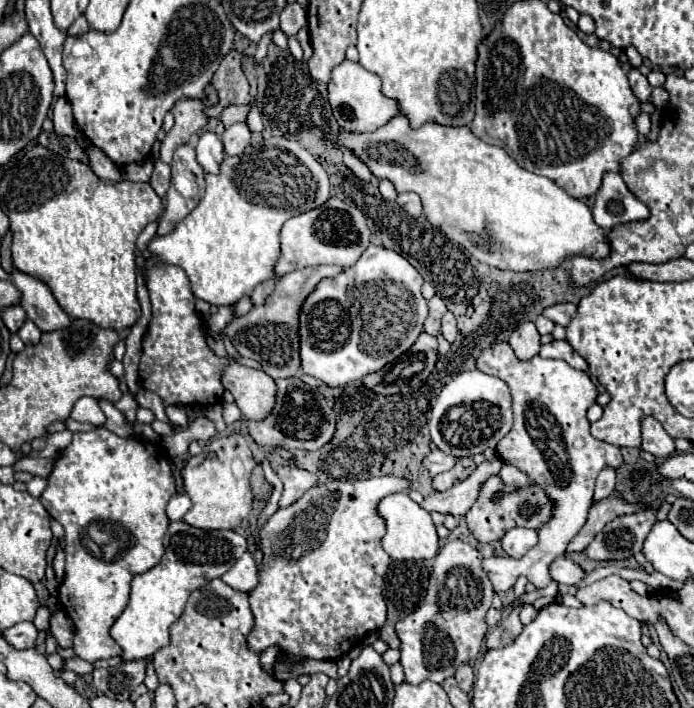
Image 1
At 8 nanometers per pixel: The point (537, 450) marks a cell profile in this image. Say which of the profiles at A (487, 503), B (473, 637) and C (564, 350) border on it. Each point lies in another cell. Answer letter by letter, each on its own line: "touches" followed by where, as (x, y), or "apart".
A: touches (548, 499)
B: touches (487, 575)
C: touches (564, 361)

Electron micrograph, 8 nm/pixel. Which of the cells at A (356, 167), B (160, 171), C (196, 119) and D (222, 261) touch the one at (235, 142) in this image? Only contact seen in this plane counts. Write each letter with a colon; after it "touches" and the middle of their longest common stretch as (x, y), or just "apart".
A: apart
B: apart
C: apart
D: touches (244, 148)

